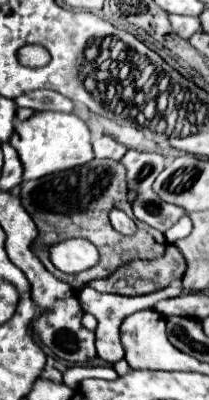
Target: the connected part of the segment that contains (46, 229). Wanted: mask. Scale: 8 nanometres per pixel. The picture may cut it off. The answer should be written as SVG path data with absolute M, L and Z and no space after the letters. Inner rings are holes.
M93 158L91 162L59 172L59 174L51 174L39 180L29 180L29 182L21 182L21 204L23 208L29 212L29 216L33 218L33 222L37 224L39 236L33 244L33 250L37 252L37 256L43 260L45 268L57 276L59 280L67 282L71 288L79 288L83 284L87 284L89 280L95 278L107 278L109 274L113 274L119 266L131 262L131 260L153 260L165 254L167 250L167 240L165 236L147 226L145 222L139 222L137 218L133 218L133 210L125 198L127 194L127 182L125 182L125 168L121 162L113 162L113 160L99 160ZM113 208L123 210L127 216L131 216L139 228L139 232L135 236L123 236L119 234L111 222L109 222L109 212ZM69 238L87 238L89 242L93 242L99 248L101 260L97 266L93 266L87 272L79 272L79 274L63 274L61 270L57 270L51 260L49 260L49 248L51 244L59 244L63 240Z

